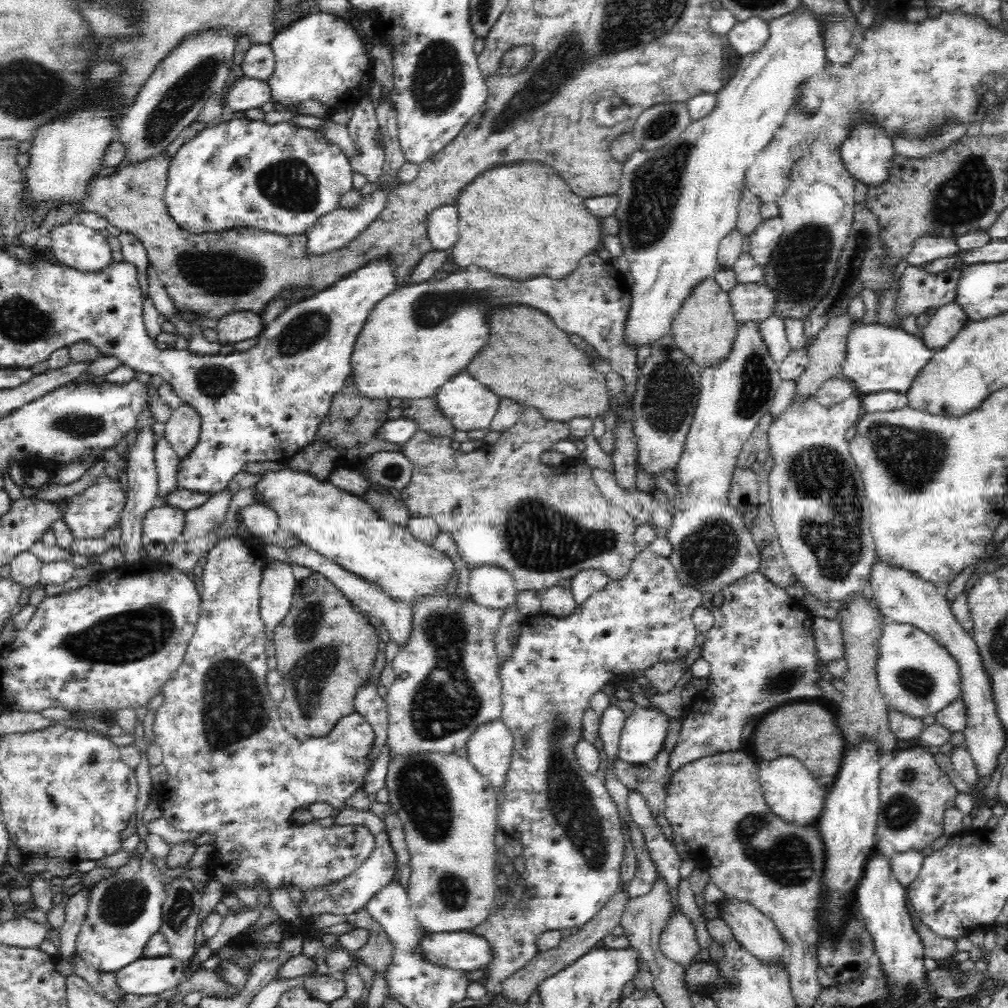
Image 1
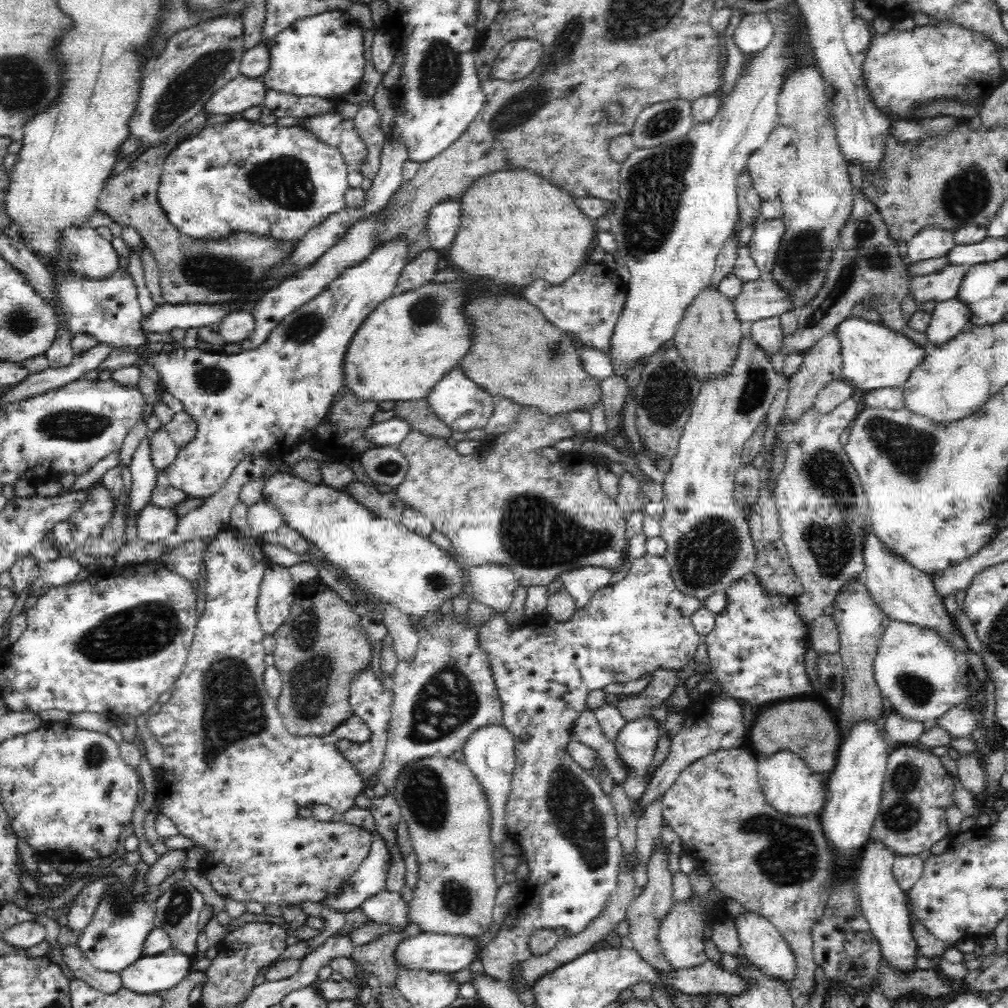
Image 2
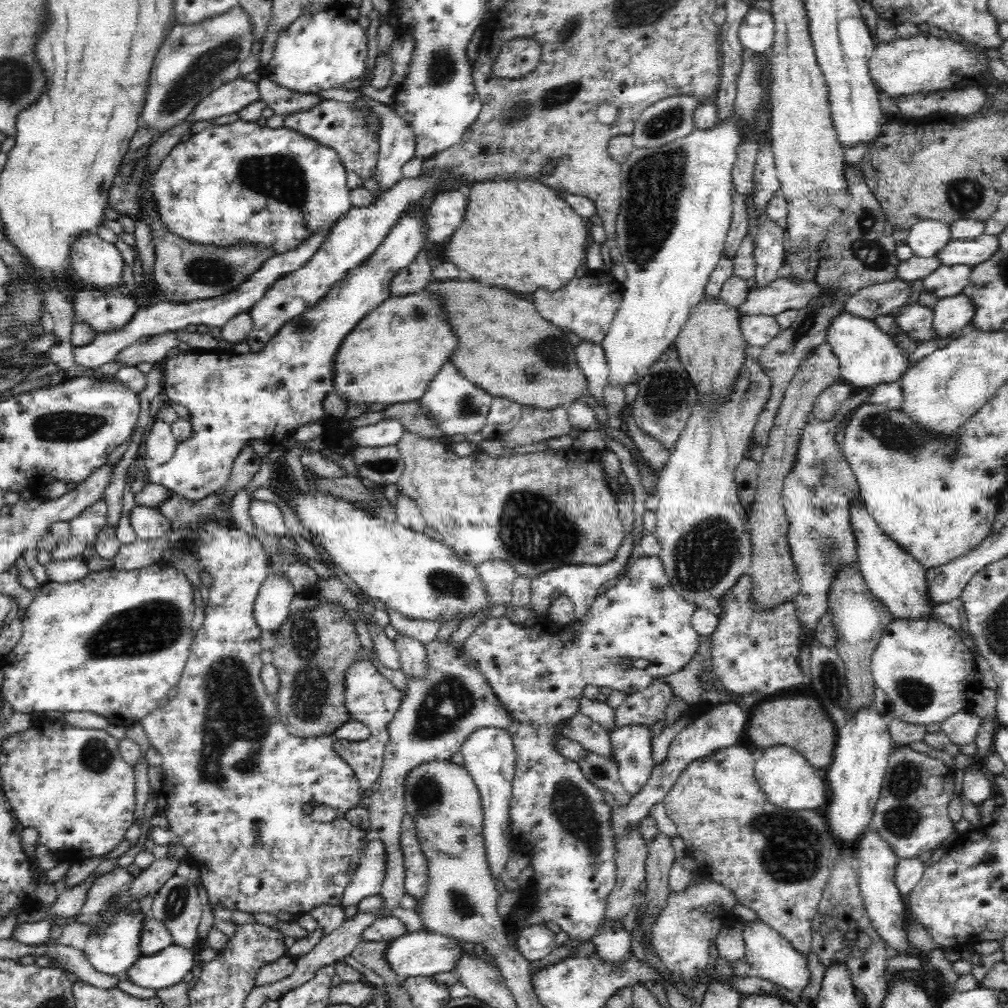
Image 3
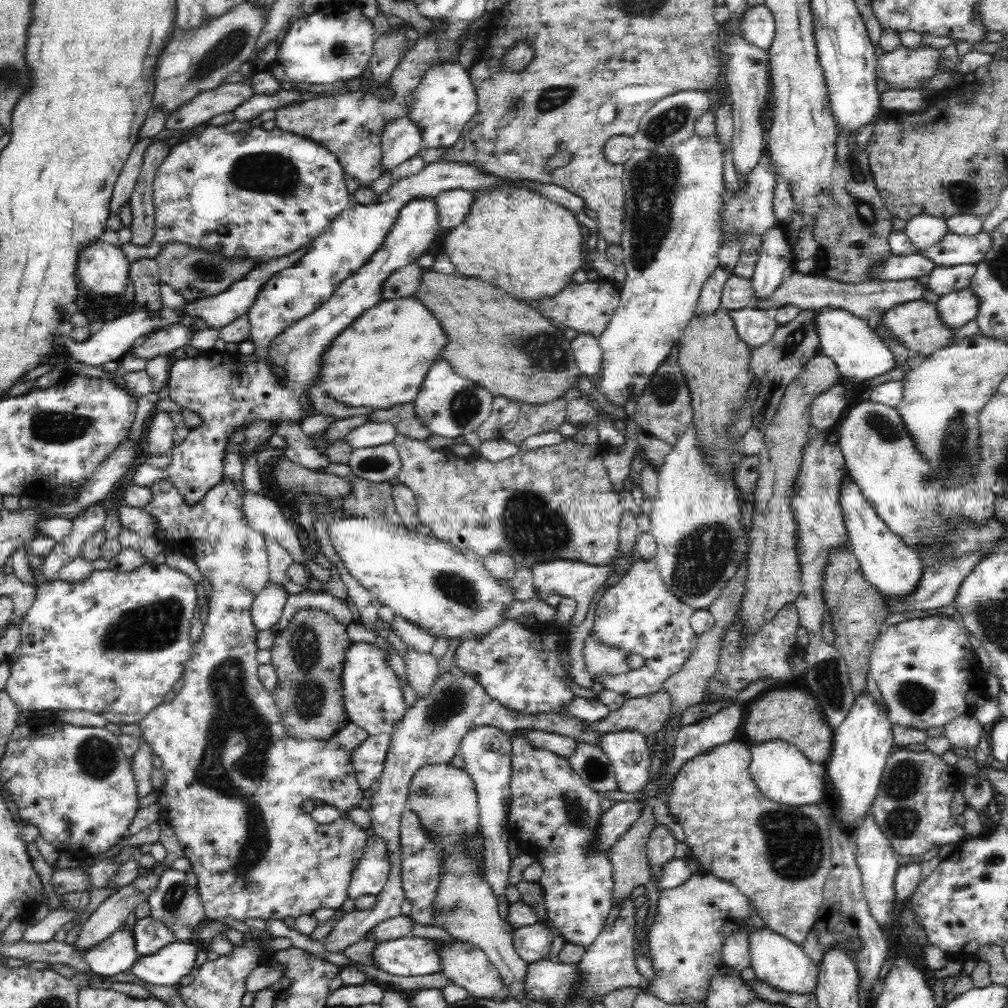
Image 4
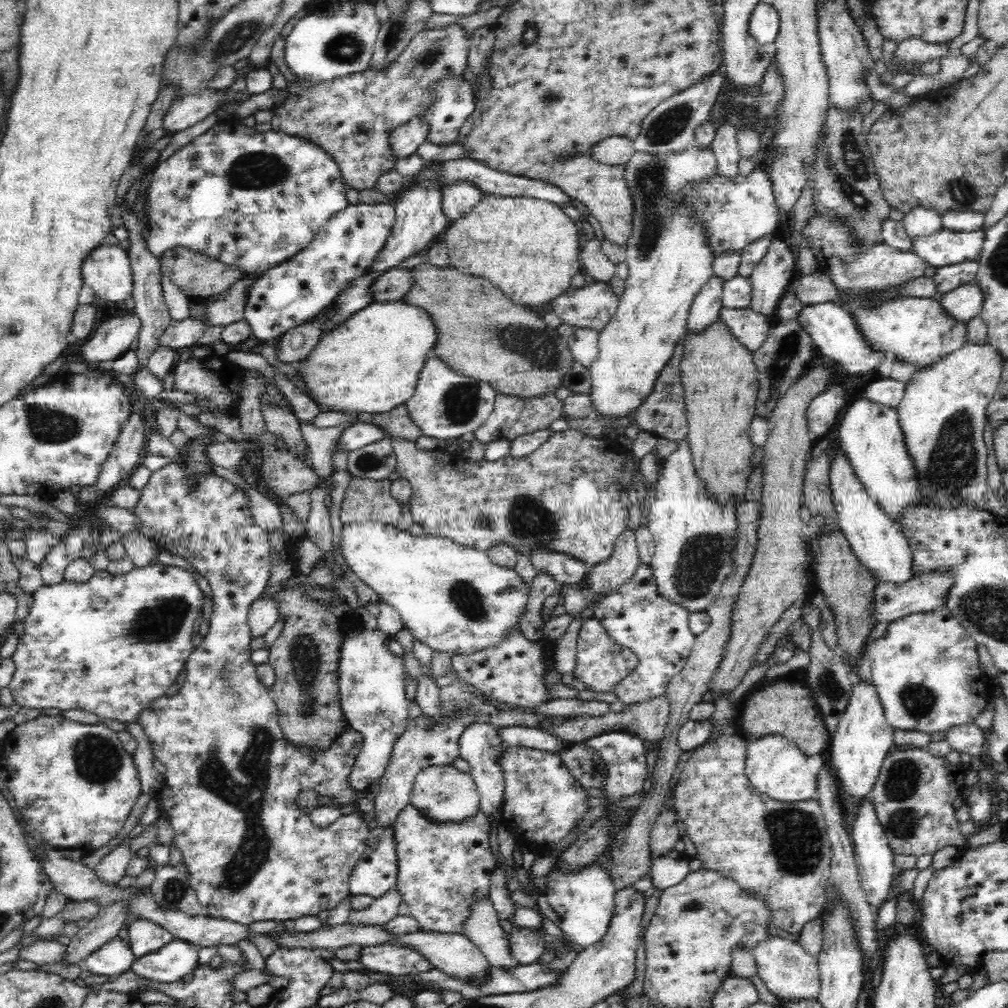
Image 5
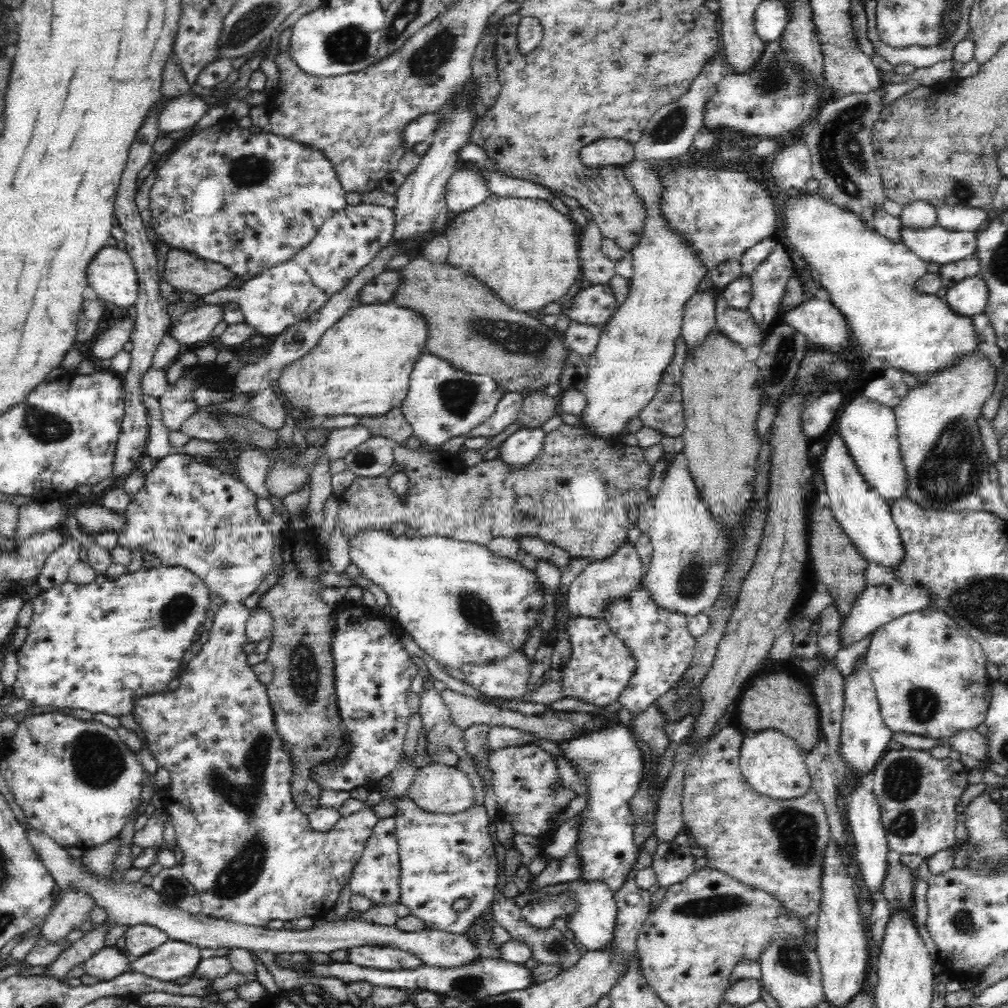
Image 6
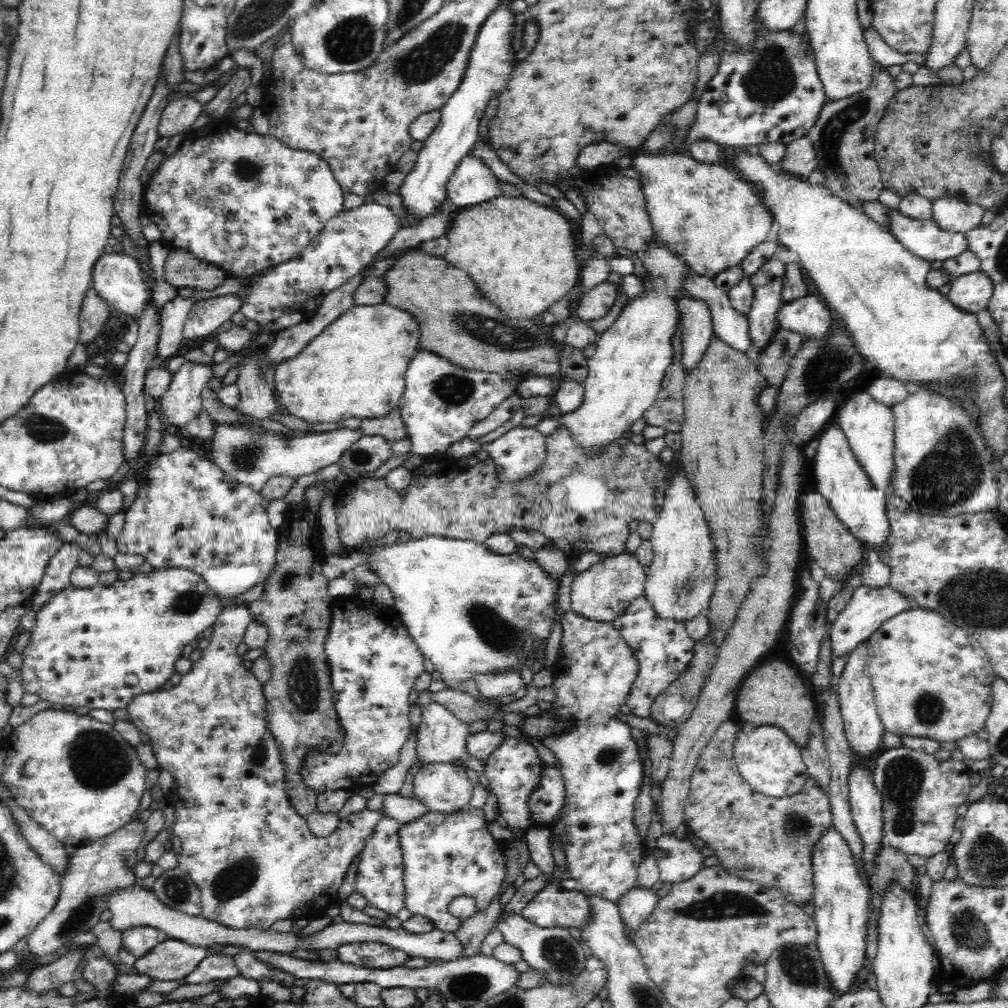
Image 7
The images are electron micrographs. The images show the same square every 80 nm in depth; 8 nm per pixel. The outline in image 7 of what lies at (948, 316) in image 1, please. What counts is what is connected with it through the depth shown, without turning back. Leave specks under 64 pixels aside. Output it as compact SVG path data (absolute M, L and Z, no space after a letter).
M976 270L964 274L950 282L950 293L947 295L954 306L970 313L986 309L993 296L993 284L985 272Z

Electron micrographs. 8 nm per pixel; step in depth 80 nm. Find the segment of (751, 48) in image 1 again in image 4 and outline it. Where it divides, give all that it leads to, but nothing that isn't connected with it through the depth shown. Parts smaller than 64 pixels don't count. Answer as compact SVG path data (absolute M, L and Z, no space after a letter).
M765 3L748 8L743 14L741 34L758 48L768 50L775 37L775 18Z

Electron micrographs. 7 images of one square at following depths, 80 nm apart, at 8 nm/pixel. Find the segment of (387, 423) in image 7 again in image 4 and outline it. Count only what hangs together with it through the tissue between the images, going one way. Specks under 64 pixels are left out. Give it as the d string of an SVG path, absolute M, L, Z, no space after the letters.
M409 402L389 409L373 411L368 415L368 420L379 423L390 422L396 428L397 434L406 436L411 440L426 440L431 435L427 426L420 422L415 413L414 403Z

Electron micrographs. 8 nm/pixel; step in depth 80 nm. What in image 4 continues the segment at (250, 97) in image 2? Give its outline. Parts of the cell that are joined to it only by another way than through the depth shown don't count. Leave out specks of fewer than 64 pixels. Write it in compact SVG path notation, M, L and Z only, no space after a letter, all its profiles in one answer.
M246 82L222 84L201 94L183 105L170 117L166 116L165 128L174 130L192 129L209 122L222 112L232 112L255 93Z

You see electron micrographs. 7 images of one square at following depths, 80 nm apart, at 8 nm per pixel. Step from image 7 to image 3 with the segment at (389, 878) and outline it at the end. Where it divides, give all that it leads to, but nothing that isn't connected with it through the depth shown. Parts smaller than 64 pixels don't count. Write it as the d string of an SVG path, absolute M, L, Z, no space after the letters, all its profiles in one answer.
M371 837L363 853L363 860L352 875L343 897L341 907L358 905L362 898L378 895L381 891L387 869L387 855L383 843Z

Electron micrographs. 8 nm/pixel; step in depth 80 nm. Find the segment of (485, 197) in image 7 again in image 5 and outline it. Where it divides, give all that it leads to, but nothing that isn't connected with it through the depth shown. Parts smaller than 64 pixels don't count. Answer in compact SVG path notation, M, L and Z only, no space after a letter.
M465 181L450 182L442 188L442 210L449 222L459 220L484 196L477 186Z

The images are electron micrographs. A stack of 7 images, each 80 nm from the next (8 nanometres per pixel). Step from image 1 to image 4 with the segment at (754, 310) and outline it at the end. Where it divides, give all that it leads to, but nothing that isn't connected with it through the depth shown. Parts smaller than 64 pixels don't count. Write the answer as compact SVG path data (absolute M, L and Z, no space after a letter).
M794 271L790 278L783 279L774 294L766 299L766 302L757 302L754 298L752 307L772 314L786 304L792 304L802 311L820 310L825 307L843 309L858 318L863 318L872 328L875 328L884 312L898 304L921 302L927 291L929 291L927 284L920 283L918 279L882 282L870 280L848 285L821 275L803 275Z

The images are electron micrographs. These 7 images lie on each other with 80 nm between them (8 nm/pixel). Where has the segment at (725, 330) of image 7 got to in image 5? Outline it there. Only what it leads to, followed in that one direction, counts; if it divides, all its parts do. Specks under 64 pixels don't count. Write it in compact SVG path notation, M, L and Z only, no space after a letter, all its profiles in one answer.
M724 306L721 307L717 320L721 320L749 351L757 351L762 347L768 332L776 323L774 319L757 314L750 308L728 309Z

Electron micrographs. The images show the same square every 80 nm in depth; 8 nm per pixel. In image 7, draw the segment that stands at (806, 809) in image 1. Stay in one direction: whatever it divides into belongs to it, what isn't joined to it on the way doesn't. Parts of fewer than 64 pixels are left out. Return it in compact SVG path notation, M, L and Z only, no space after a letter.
M772 724L743 726L732 742L732 755L740 777L753 791L766 797L792 797L801 792L809 778L801 748L781 728Z

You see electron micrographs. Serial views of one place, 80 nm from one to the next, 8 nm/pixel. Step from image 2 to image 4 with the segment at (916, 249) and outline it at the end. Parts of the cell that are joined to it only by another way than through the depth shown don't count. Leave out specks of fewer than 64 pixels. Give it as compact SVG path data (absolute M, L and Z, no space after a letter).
M917 214L907 220L904 231L917 250L922 250L940 242L940 238L948 232L948 227L944 219L933 214Z

